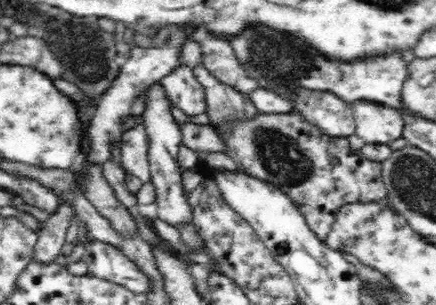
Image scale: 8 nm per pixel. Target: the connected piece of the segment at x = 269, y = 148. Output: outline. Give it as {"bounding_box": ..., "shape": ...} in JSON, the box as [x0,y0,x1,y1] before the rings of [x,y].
{"bounding_box":[217,114,387,241],"shape":[[[258,114],[251,120],[246,117],[227,132],[217,132],[227,143],[227,155],[244,169],[244,173],[265,181],[288,195],[294,206],[305,216],[310,228],[324,241],[333,230],[334,221],[343,204],[356,199],[384,200],[387,197],[387,185],[380,162],[367,159],[360,150],[352,150],[347,138],[330,138],[322,134],[318,126],[306,122],[304,118],[300,118],[300,114]]]}

